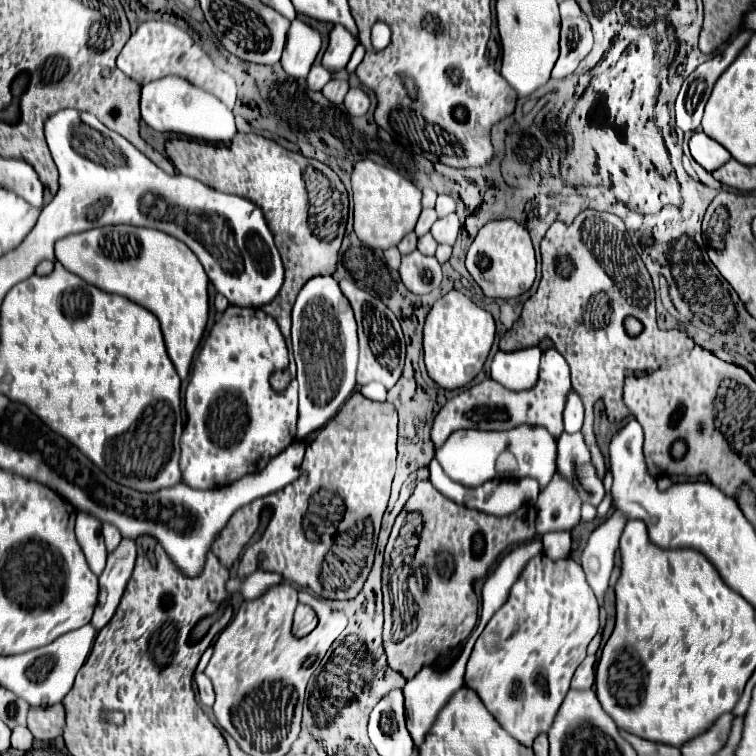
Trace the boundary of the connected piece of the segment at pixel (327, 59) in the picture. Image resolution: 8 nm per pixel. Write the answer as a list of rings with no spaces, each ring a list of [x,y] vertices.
[[[334,26],[334,30],[330,32],[330,44],[322,56],[322,66],[328,72],[344,70],[354,48],[356,48],[356,38],[344,26]]]

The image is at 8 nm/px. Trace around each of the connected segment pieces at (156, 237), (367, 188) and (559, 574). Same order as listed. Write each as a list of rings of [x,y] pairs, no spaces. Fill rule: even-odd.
[[[104,226],[94,228],[82,234],[70,234],[56,242],[56,260],[72,274],[80,276],[92,286],[98,286],[104,292],[110,294],[122,294],[128,300],[148,308],[152,314],[158,316],[162,324],[162,334],[166,340],[166,350],[170,360],[176,366],[178,376],[184,380],[190,374],[190,364],[194,358],[194,352],[204,336],[206,324],[208,324],[208,276],[194,256],[190,248],[186,248],[184,242],[176,240],[174,236],[168,236],[166,232],[154,230],[154,228],[140,228],[140,226]]]
[[[360,160],[352,172],[354,190],[354,232],[370,248],[386,250],[396,246],[408,232],[414,230],[422,212],[422,192],[414,182],[400,172],[380,166],[372,160]]]
[[[546,554],[532,558],[508,600],[488,622],[488,630],[500,630],[502,642],[496,652],[484,648],[478,638],[466,666],[466,686],[472,688],[518,742],[532,746],[540,732],[548,732],[570,688],[574,670],[586,658],[586,646],[600,626],[598,600],[588,588],[584,570],[572,558],[550,560]]]

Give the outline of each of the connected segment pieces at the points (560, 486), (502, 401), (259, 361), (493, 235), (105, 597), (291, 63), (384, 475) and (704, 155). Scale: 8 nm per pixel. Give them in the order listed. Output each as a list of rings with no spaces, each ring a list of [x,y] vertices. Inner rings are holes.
[[[556,472],[548,486],[540,490],[538,496],[538,520],[536,532],[556,532],[556,530],[572,530],[580,520],[580,496],[572,488],[572,484]]]
[[[548,348],[542,354],[540,376],[538,376],[538,382],[532,388],[514,392],[514,390],[504,388],[496,380],[486,378],[484,382],[456,394],[454,398],[450,398],[440,408],[440,412],[434,416],[430,438],[432,438],[434,446],[440,448],[452,432],[472,428],[472,422],[476,420],[474,426],[480,426],[480,428],[486,428],[486,430],[512,430],[512,428],[518,428],[522,424],[542,426],[558,440],[558,436],[564,432],[562,412],[564,412],[566,396],[568,396],[570,390],[572,390],[572,386],[570,386],[570,368],[568,368],[564,356],[556,348]]]
[[[228,306],[222,318],[214,324],[204,346],[192,366],[192,376],[186,388],[186,412],[188,422],[180,438],[182,446],[182,478],[184,484],[208,490],[226,486],[246,474],[254,474],[268,464],[268,458],[280,454],[296,438],[296,400],[298,386],[292,382],[282,394],[270,388],[270,376],[274,370],[288,368],[288,350],[278,322],[260,308]]]
[[[510,218],[484,224],[466,254],[466,268],[490,298],[514,298],[528,292],[536,278],[536,258],[526,226]]]
[[[122,540],[120,546],[114,552],[110,552],[108,564],[100,576],[100,598],[92,618],[92,626],[96,630],[104,628],[110,622],[112,614],[116,612],[122,592],[132,576],[134,562],[136,562],[136,540]]]
[[[294,20],[288,30],[288,40],[282,54],[282,68],[286,74],[294,78],[306,78],[310,66],[314,64],[322,46],[322,38],[318,30],[304,24],[302,20]]]
[[[358,390],[342,404],[340,412],[318,430],[316,438],[306,446],[304,458],[304,476],[310,482],[310,492],[314,492],[314,500],[332,502],[338,496],[344,504],[366,504],[364,510],[376,510],[376,534],[380,530],[382,516],[390,498],[390,484],[396,470],[396,408],[390,402],[372,402],[364,398]]]
[[[694,132],[694,136],[690,138],[690,152],[694,160],[708,172],[714,172],[732,158],[722,144],[718,144],[704,132]]]

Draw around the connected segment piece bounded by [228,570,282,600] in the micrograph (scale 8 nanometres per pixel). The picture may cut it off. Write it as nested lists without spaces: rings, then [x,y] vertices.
[[[258,570],[258,572],[254,572],[252,576],[248,576],[248,578],[244,580],[244,584],[242,584],[240,580],[230,580],[230,582],[228,582],[228,588],[230,588],[232,592],[242,592],[242,596],[244,596],[246,600],[254,600],[254,598],[258,598],[260,594],[264,594],[270,586],[280,584],[280,580],[282,580],[282,578],[280,578],[278,574]]]

